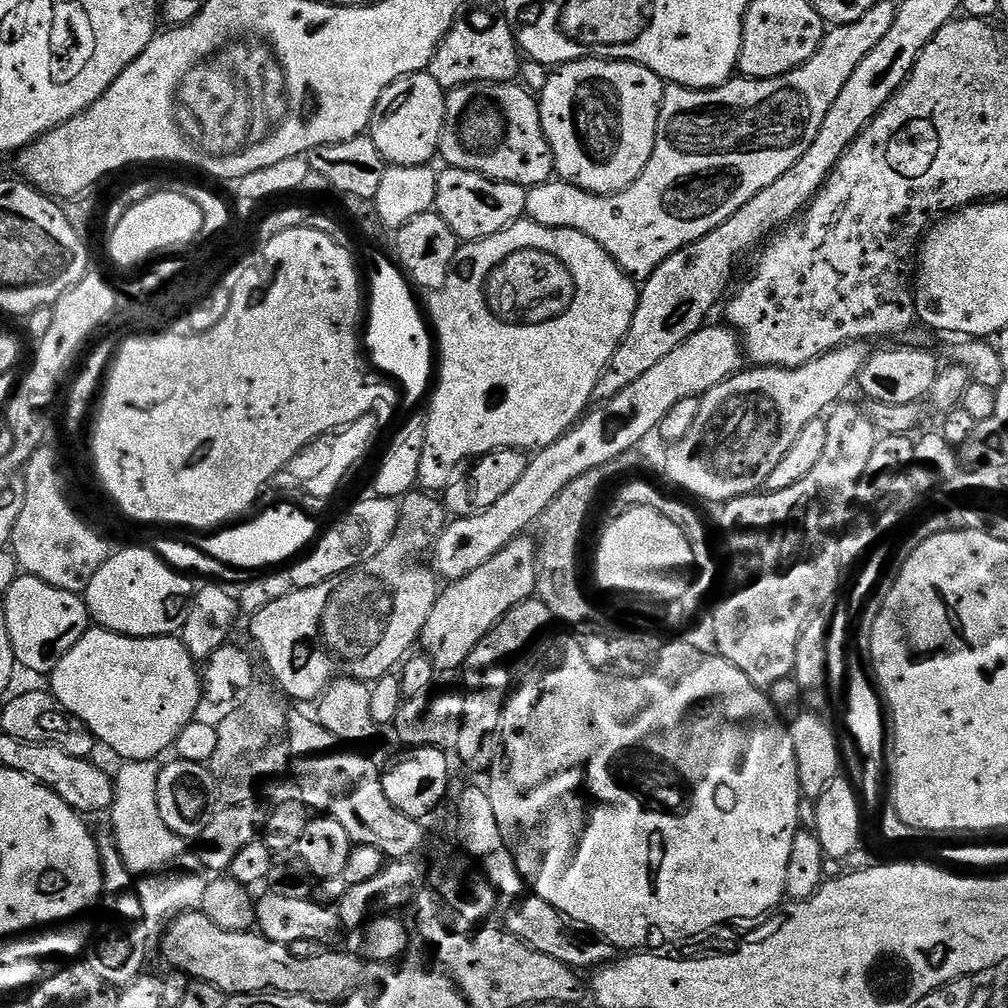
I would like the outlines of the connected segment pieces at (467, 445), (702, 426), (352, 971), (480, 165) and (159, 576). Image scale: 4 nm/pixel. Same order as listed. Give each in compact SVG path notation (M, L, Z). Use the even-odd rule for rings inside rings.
M521 218L508 228L503 228L498 234L490 234L481 240L461 243L459 250L454 254L454 262L450 266L450 274L446 274L446 282L441 288L435 289L429 296L432 297L428 300L428 310L426 308L426 312L430 317L431 327L434 329L435 339L438 341L438 378L440 374L440 381L438 381L438 379L435 381L434 391L430 396L430 399L432 398L432 405L429 406L428 412L426 411L426 446L422 450L422 462L418 466L418 484L423 491L429 494L436 494L452 483L454 473L457 471L455 468L458 467L463 460L469 459L468 461L471 461L473 458L485 456L487 452L493 452L499 448L539 450L550 446L554 442L558 442L558 438L565 436L568 429L571 428L585 412L589 411L590 405L593 403L592 395L594 394L594 386L598 383L599 375L606 370L607 363L610 362L610 358L614 357L614 352L618 350L620 340L623 339L627 331L630 330L631 319L634 318L635 308L638 306L639 291L637 281L633 280L631 276L627 276L618 266L618 262L614 262L614 258L610 258L610 254L606 254L606 250L602 250L602 246L598 246L598 242L594 242L594 238L586 238L586 234L582 234L578 230L570 230L569 228L547 228L546 226L538 226L530 219Z
M853 342L830 350L797 368L745 367L700 397L698 418L694 418L694 426L690 426L684 438L667 445L668 453L664 456L665 474L678 487L685 488L690 495L701 496L704 500L727 502L739 496L759 493L767 483L770 470L774 470L774 466L778 466L782 458L786 458L786 450L794 446L806 422L821 419L843 397L840 395L851 384L853 387L869 355L867 343Z
M197 910L194 912L184 912L181 916L176 917L171 924L167 925L163 929L164 941L160 944L160 952L164 955L164 960L169 965L169 969L175 970L177 972L185 972L188 977L193 981L202 984L213 984L220 992L227 994L229 997L234 996L254 996L258 992L284 992L287 996L309 996L312 1000L316 1000L321 1006L332 1006L339 1005L340 1001L344 999L345 996L352 995L357 988L361 987L365 983L364 971L366 971L366 965L363 960L359 960L356 956L349 956L347 951L340 950L340 952L329 952L329 950L324 950L320 953L320 956L314 958L296 958L294 954L291 953L289 945L279 944L278 942L270 942L270 938L261 936L259 931L249 930L247 932L231 932L230 930L222 930L222 926L218 926L214 922L210 922L210 918L206 918L203 911Z
M509 82L506 84L467 84L466 86L458 86L457 88L451 89L445 95L444 98L444 125L442 126L442 134L440 135L440 146L438 149L438 156L439 159L444 159L443 162L449 168L457 168L458 170L470 170L471 172L477 172L478 174L482 174L486 178L490 178L491 180L501 180L502 182L510 182L511 184L520 184L524 188L530 189L534 187L535 184L545 184L548 180L553 179L554 176L554 169L552 166L552 151L550 150L550 146L548 145L548 139L546 138L546 134L542 130L542 122L540 121L540 106L535 95L532 96L530 93L527 92L524 88L519 88L519 83L516 82Z
M124 548L121 552L113 551L108 561L94 574L86 593L88 615L101 628L117 632L123 636L150 638L151 636L176 636L186 622L188 601L192 599L194 584L187 580L168 563L164 563L155 551L148 548Z

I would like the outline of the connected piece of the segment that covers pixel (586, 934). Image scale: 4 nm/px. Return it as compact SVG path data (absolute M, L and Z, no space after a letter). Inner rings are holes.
M534 894L517 899L516 904L504 916L503 927L514 934L522 942L526 942L534 950L542 954L550 954L550 958L558 958L558 962L569 964L577 970L595 970L605 964L611 964L617 959L618 949L597 932L591 932L584 925L574 922L569 916L564 916L550 902L542 902Z

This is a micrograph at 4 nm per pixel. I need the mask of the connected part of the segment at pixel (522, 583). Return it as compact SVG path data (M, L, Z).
M531 535L517 536L514 542L507 544L490 562L482 562L478 570L470 570L460 580L453 580L448 588L437 595L434 610L426 618L426 624L420 631L419 643L423 646L423 655L429 656L437 669L463 669L470 658L474 646L502 617L523 600L529 599L536 590L536 546L537 541Z

